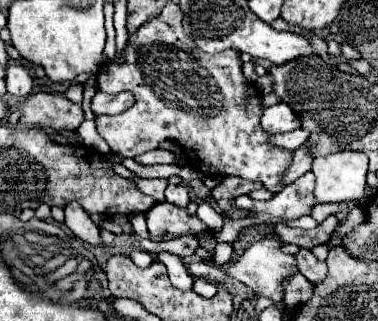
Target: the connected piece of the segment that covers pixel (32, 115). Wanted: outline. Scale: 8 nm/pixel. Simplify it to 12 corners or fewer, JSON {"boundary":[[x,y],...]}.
{"boundary":[[64,95],[24,99],[20,127],[76,131],[82,107]]}

